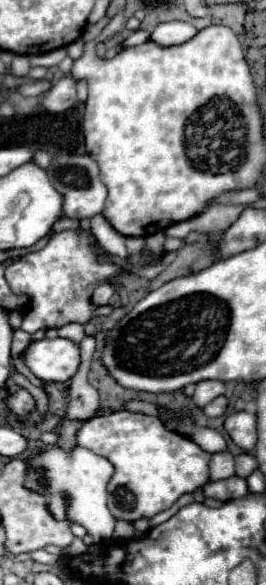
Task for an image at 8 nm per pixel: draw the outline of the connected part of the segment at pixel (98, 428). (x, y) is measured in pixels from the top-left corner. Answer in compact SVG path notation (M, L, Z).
M113 411L95 415L77 431L77 443L93 453L109 459L115 473L107 485L109 511L115 519L137 521L169 509L181 495L193 493L209 481L211 453L203 451L195 441L169 431L159 417L131 411Z

